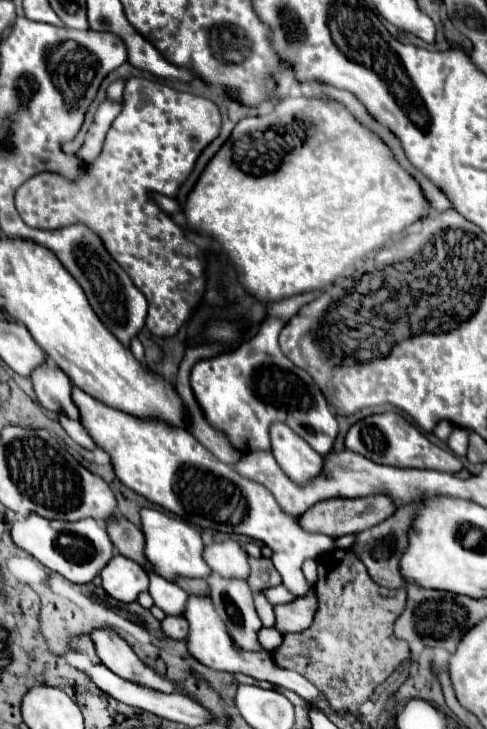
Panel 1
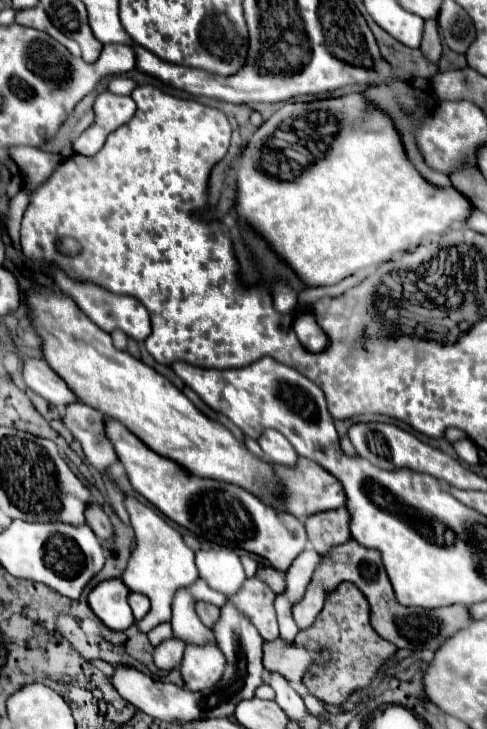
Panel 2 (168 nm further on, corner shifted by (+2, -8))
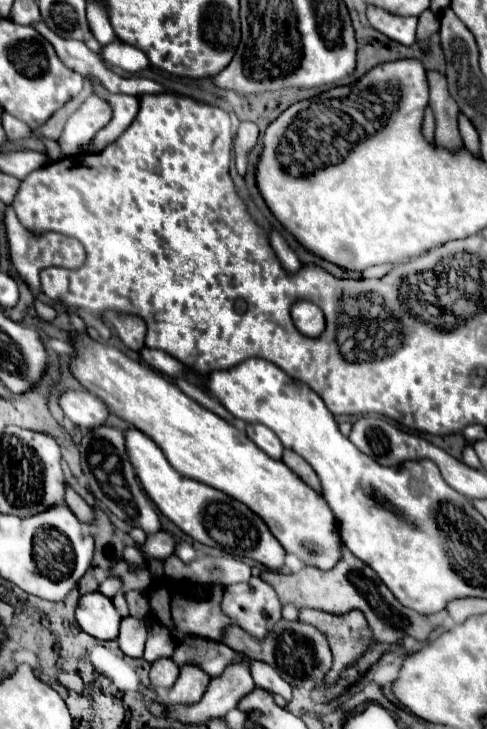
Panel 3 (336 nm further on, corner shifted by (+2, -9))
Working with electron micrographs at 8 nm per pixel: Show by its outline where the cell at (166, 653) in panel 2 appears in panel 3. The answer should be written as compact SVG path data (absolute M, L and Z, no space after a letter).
M172 658L156 660L156 664L152 664L152 670L150 670L150 680L154 686L170 688L176 682L178 672L180 672L180 668L176 666L176 662Z

